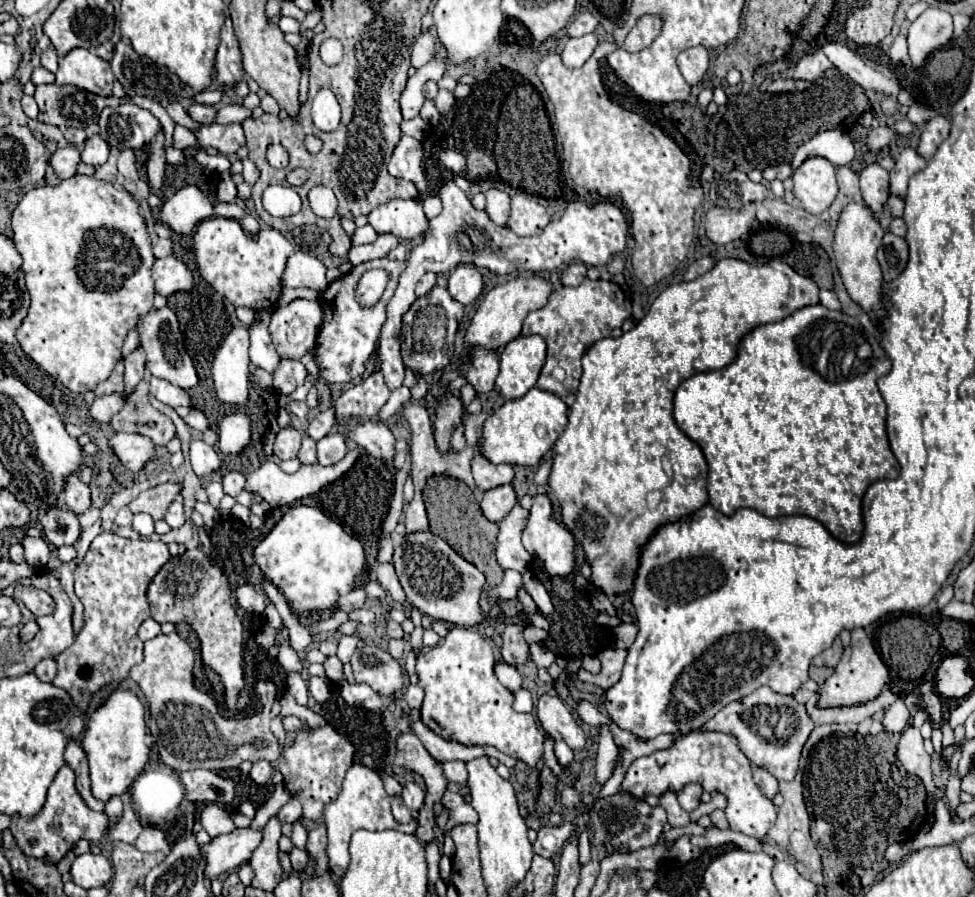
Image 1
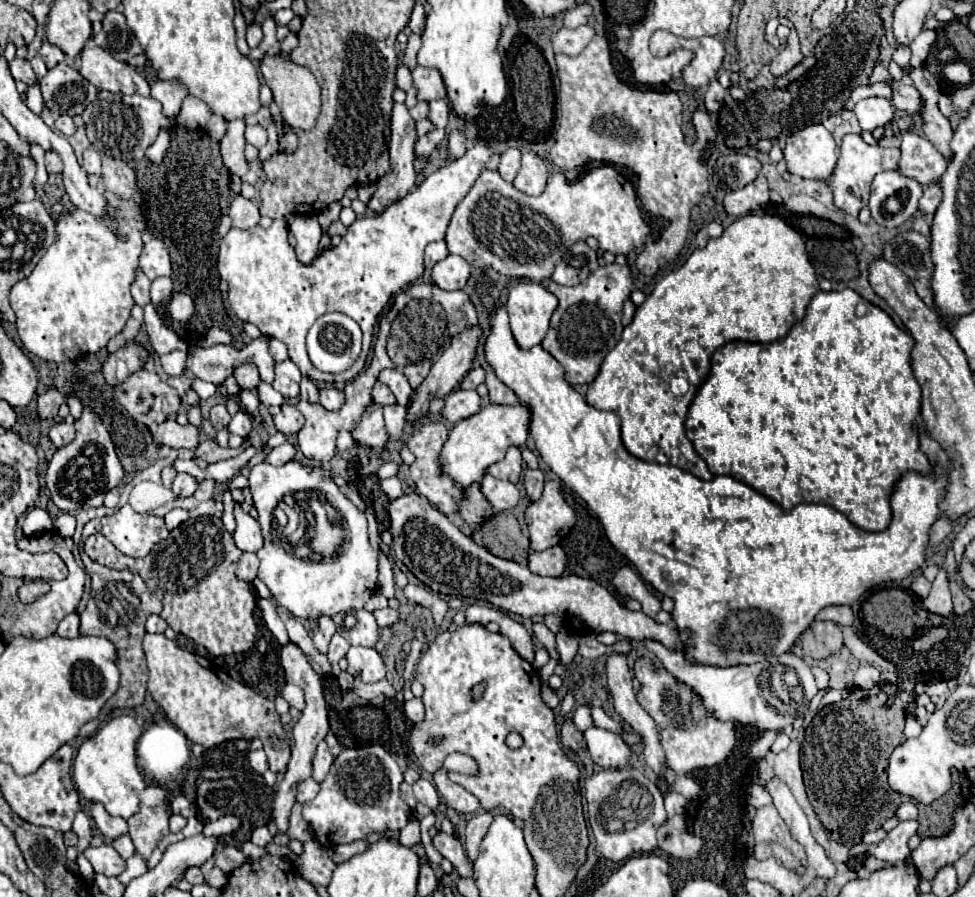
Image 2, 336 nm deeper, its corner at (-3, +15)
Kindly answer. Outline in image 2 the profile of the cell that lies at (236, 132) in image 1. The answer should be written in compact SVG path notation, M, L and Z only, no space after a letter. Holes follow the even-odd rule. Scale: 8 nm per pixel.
M246 125L246 141L254 147L264 147L266 145L266 139L268 139L268 133L266 129L258 127L258 125Z

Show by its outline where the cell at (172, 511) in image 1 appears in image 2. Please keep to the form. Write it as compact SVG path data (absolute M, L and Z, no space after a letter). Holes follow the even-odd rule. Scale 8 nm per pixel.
M178 473L174 479L174 485L172 485L172 491L178 497L190 497L196 491L196 487L198 487L198 481L192 475Z

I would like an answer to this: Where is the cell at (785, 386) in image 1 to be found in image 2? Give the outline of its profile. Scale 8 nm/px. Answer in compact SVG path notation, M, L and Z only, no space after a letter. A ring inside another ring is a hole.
M852 289L844 291L820 291L810 301L810 307L806 311L806 319L796 323L788 337L774 341L770 345L764 343L744 343L744 341L732 341L728 345L722 345L716 349L712 357L712 369L706 379L706 383L698 389L688 417L686 417L686 431L688 439L692 441L696 453L706 461L712 475L730 475L738 481L746 483L748 487L756 489L782 509L792 509L800 503L822 503L838 509L844 513L856 527L864 531L884 531L892 521L892 507L890 497L894 493L896 483L906 473L920 473L928 475L932 471L932 463L928 457L920 451L920 433L918 433L918 417L920 417L920 385L912 375L910 365L910 351L912 351L912 337L896 327L896 323L878 307L872 305L870 313L864 317L856 315L856 305L860 303L860 295Z

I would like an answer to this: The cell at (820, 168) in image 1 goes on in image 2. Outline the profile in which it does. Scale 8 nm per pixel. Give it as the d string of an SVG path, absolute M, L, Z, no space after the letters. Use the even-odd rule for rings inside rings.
M812 123L792 133L784 143L784 161L792 175L818 181L828 179L838 161L832 133L822 123Z

